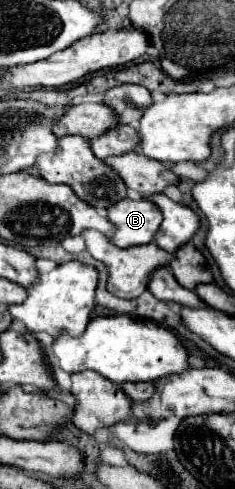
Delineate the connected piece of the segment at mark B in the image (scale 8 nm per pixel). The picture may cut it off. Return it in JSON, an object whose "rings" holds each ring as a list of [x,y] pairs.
{"rings":[[[145,198],[119,200],[107,210],[107,218],[115,226],[111,242],[119,248],[149,244],[161,224],[159,208]]]}

